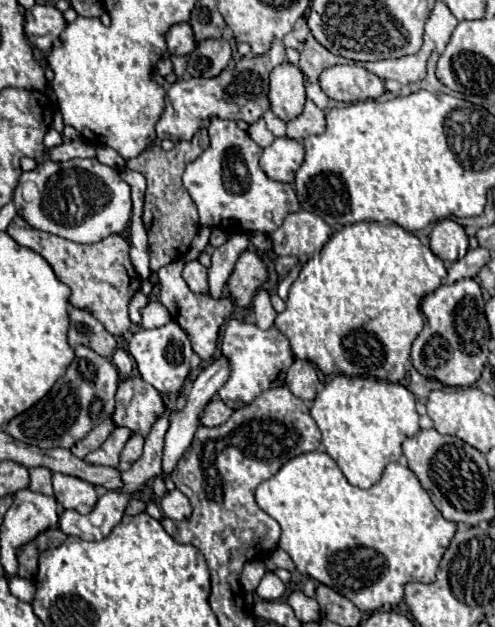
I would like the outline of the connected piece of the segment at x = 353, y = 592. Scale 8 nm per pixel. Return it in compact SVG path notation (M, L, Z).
M312 451L290 459L272 479L260 483L256 489L256 503L282 527L278 547L294 559L296 569L336 589L360 611L396 605L402 601L408 581L432 583L438 563L456 533L456 523L440 515L408 465L390 463L374 487L360 489L348 483L336 461L324 451Z

